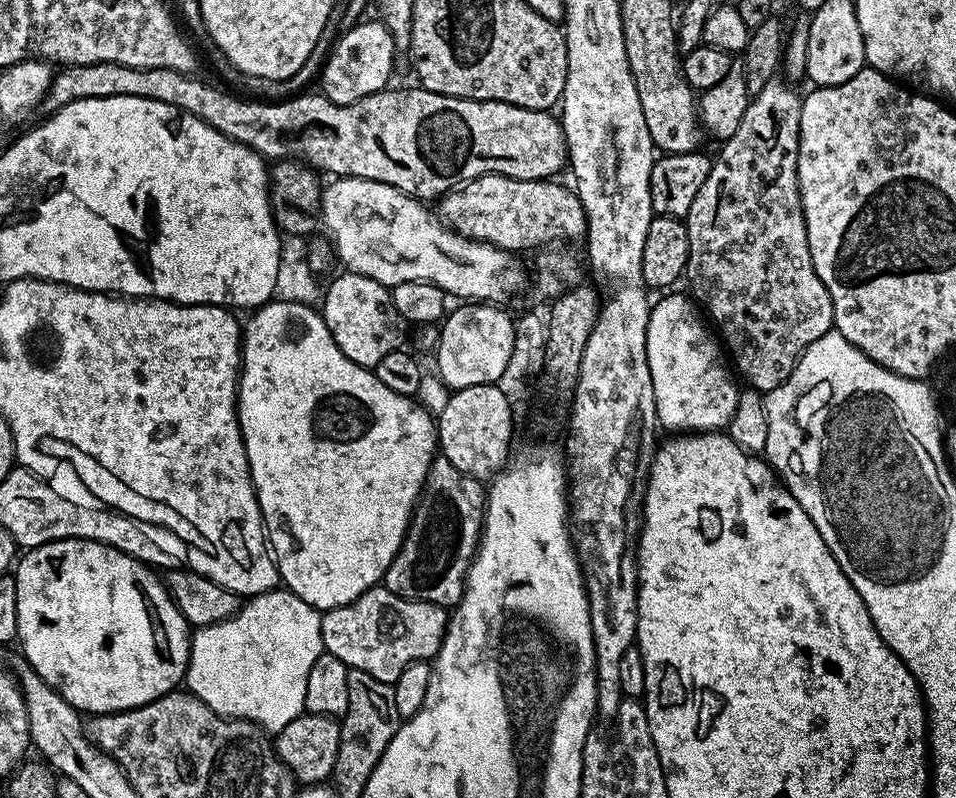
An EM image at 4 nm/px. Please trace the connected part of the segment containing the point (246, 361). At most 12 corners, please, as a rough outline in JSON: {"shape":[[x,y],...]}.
{"shape":[[273,298],[238,419],[287,591],[400,552],[434,420]]}

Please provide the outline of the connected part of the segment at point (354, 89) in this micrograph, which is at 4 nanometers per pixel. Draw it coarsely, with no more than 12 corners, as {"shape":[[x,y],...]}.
{"shape":[[356,24],[332,45],[319,91],[353,104],[385,91],[388,24]]}

